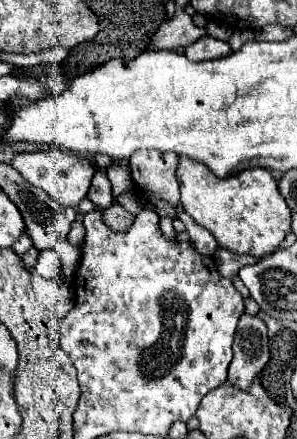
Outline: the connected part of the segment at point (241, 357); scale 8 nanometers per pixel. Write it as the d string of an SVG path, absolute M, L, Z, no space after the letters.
M244 312L238 322L238 332L234 334L232 350L234 358L228 368L228 382L238 388L248 388L270 356L266 324L258 316Z

